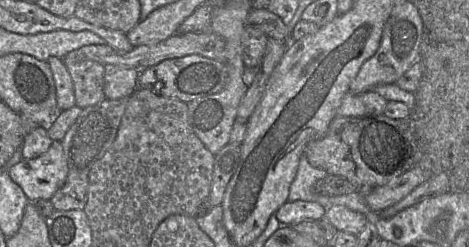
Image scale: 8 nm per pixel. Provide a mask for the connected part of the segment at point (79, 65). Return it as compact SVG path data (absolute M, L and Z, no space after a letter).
M92 61L66 63L74 86L75 106L82 109L96 105L105 99L104 65Z

